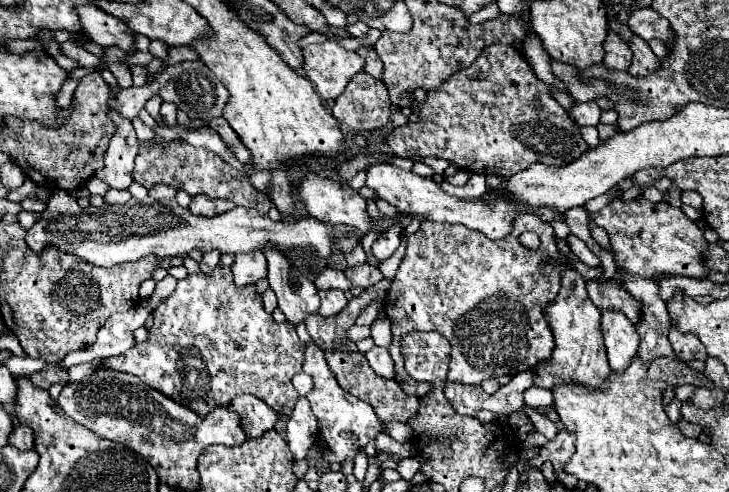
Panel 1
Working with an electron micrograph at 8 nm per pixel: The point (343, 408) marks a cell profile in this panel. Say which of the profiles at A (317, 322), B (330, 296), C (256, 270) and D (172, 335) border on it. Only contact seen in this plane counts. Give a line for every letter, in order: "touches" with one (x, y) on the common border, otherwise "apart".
A: touches (349, 391)
B: apart
C: apart
D: touches (303, 357)

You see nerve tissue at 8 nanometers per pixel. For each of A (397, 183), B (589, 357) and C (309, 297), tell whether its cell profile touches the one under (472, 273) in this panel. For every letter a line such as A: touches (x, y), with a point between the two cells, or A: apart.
A: touches (476, 230)
B: touches (549, 300)
C: apart

